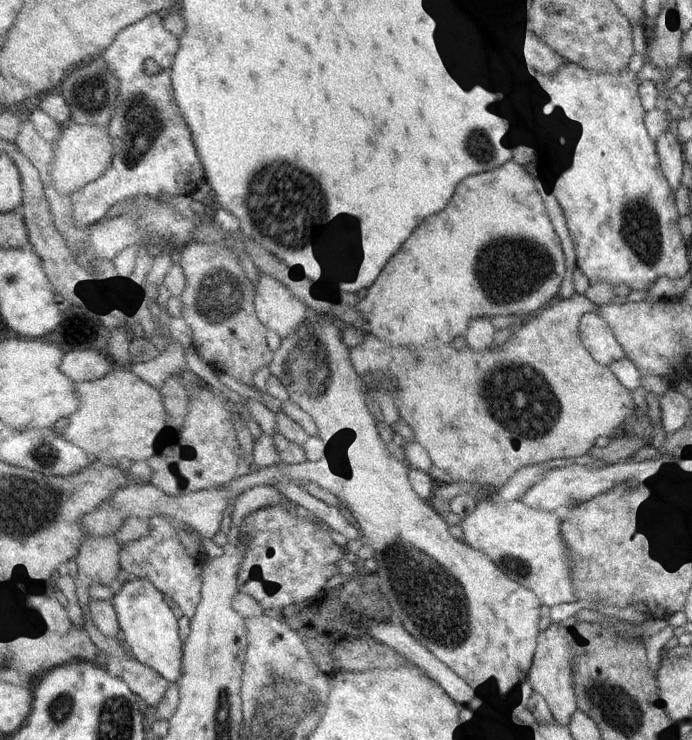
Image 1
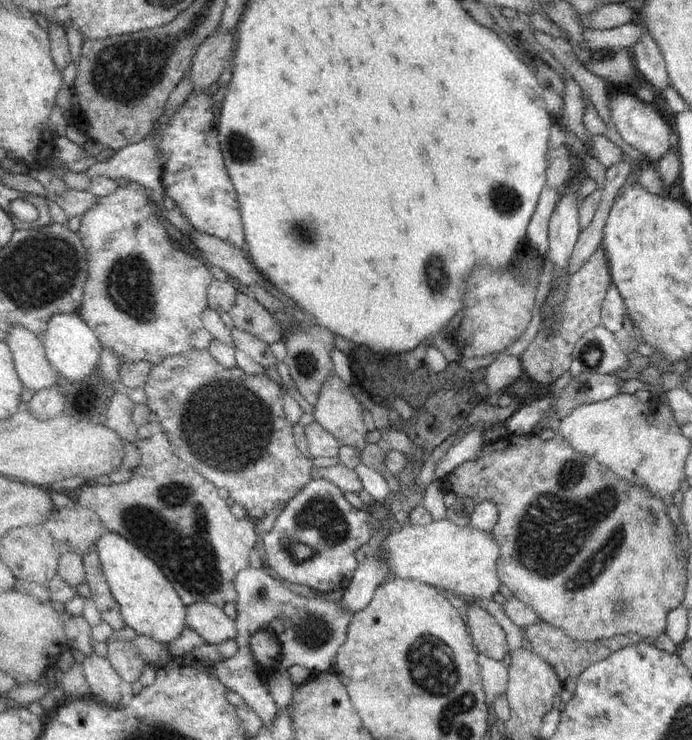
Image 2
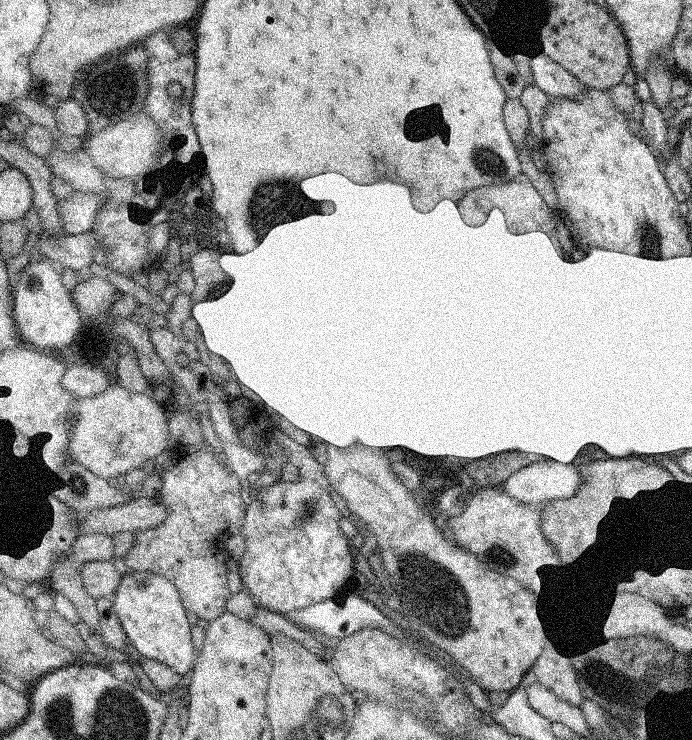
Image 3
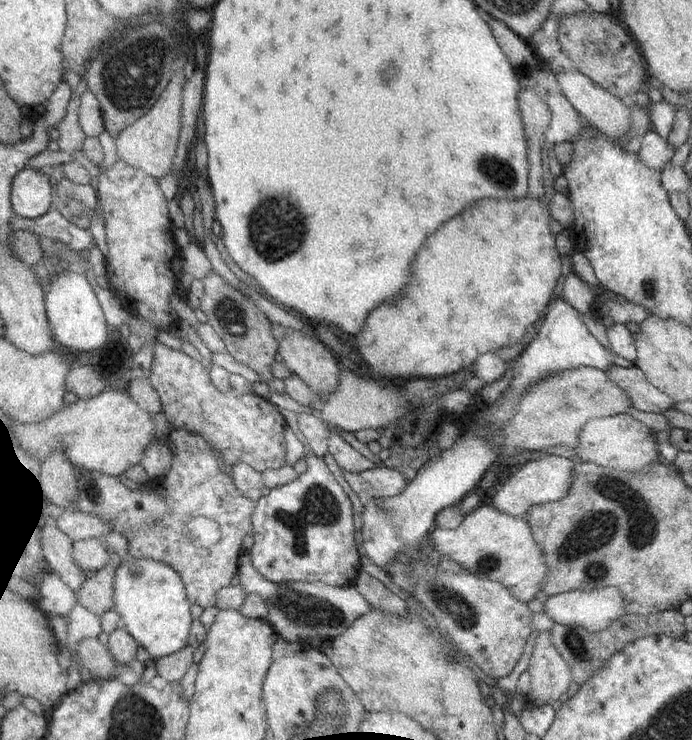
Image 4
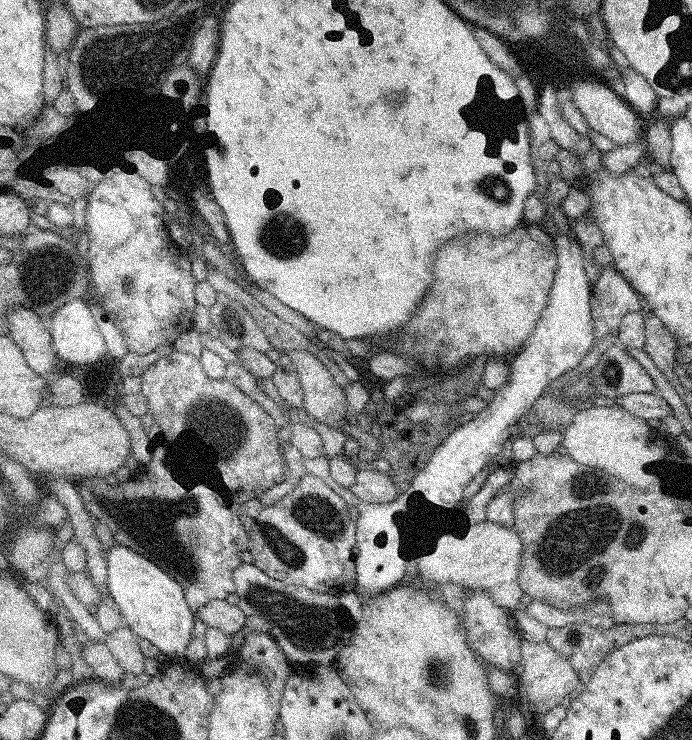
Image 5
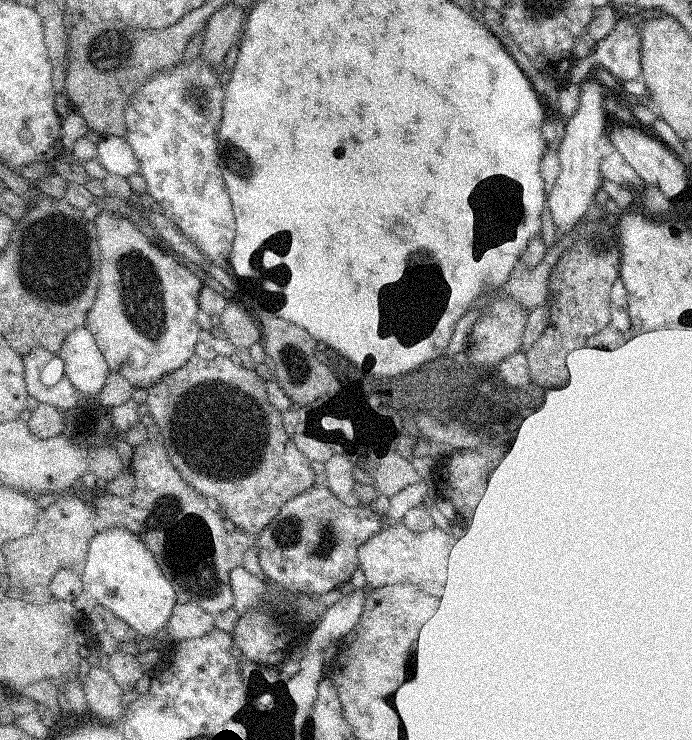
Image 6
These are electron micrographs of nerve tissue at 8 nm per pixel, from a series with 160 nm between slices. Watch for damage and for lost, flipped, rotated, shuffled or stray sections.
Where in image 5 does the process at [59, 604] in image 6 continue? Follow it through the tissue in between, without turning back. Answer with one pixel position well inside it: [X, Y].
[3, 629]

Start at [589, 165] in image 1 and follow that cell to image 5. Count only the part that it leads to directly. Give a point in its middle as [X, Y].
[663, 248]

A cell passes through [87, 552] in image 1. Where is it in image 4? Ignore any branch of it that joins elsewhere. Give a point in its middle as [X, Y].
[98, 595]

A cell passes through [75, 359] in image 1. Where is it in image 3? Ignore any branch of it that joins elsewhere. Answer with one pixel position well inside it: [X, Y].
[84, 382]

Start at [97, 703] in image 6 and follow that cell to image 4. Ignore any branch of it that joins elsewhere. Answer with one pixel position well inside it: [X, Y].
[95, 654]

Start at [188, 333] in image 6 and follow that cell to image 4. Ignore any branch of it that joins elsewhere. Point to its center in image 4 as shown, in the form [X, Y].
[143, 259]

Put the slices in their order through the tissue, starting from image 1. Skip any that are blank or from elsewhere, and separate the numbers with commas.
1, 3, 4, 5, 2, 6

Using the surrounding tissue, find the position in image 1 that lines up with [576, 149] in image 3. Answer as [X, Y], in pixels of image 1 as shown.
[582, 150]

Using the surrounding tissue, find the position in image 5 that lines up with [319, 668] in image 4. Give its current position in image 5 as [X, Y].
[330, 683]

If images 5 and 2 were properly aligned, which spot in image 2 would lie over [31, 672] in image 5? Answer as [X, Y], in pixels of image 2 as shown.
[23, 671]

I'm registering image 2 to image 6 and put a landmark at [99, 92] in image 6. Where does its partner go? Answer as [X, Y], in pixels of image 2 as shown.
[101, 106]

